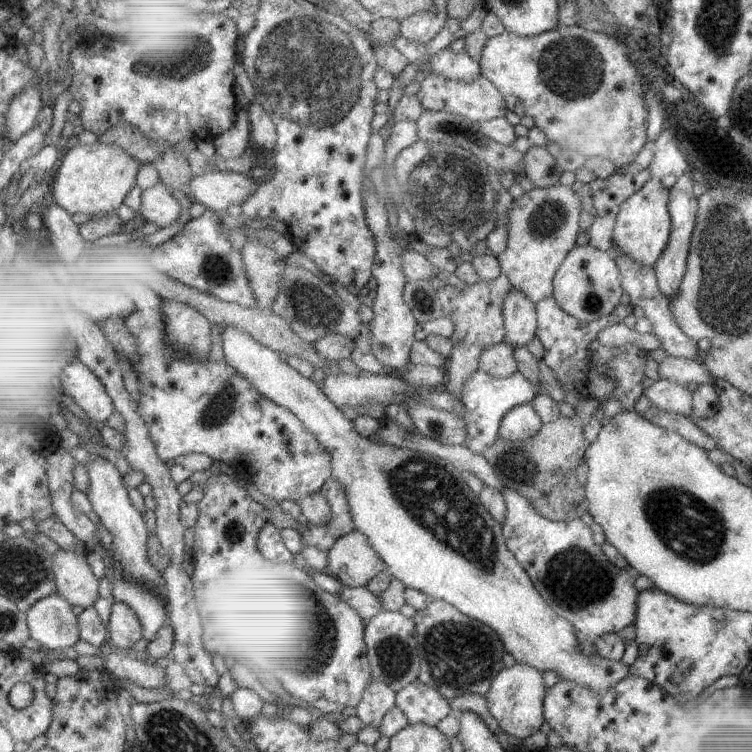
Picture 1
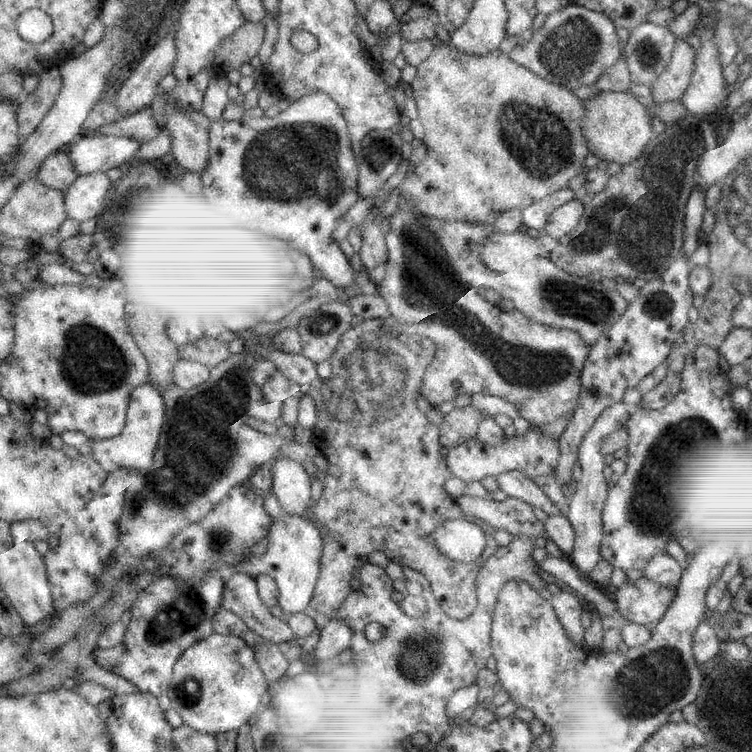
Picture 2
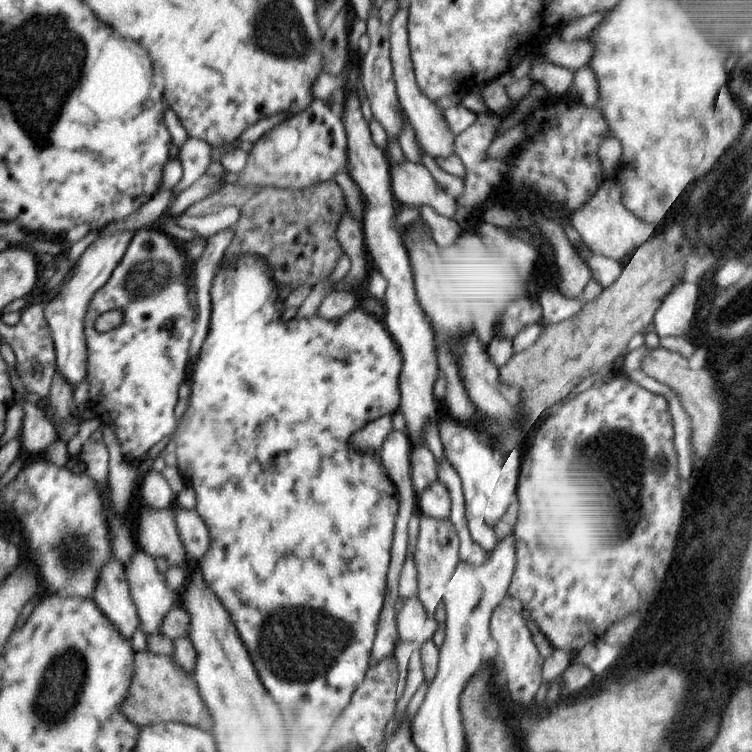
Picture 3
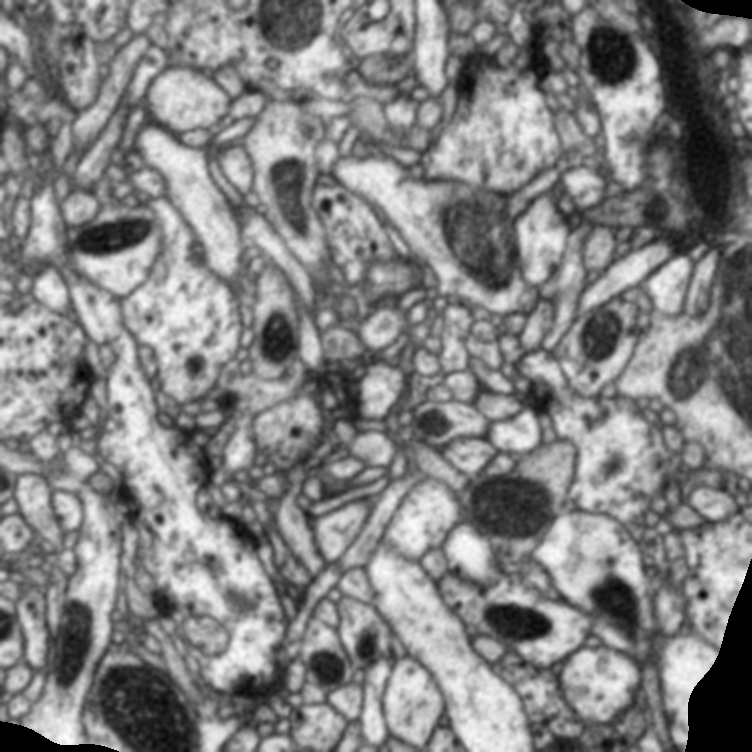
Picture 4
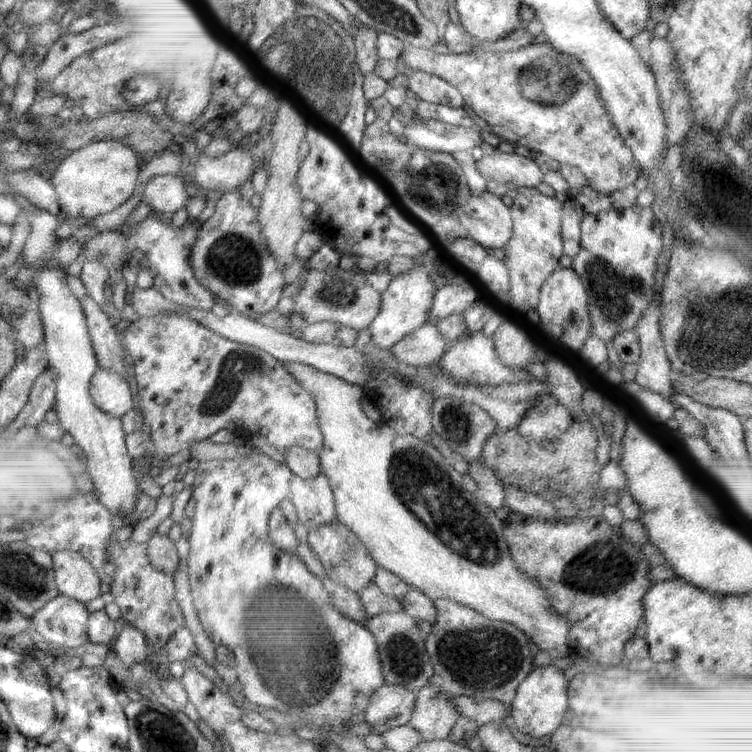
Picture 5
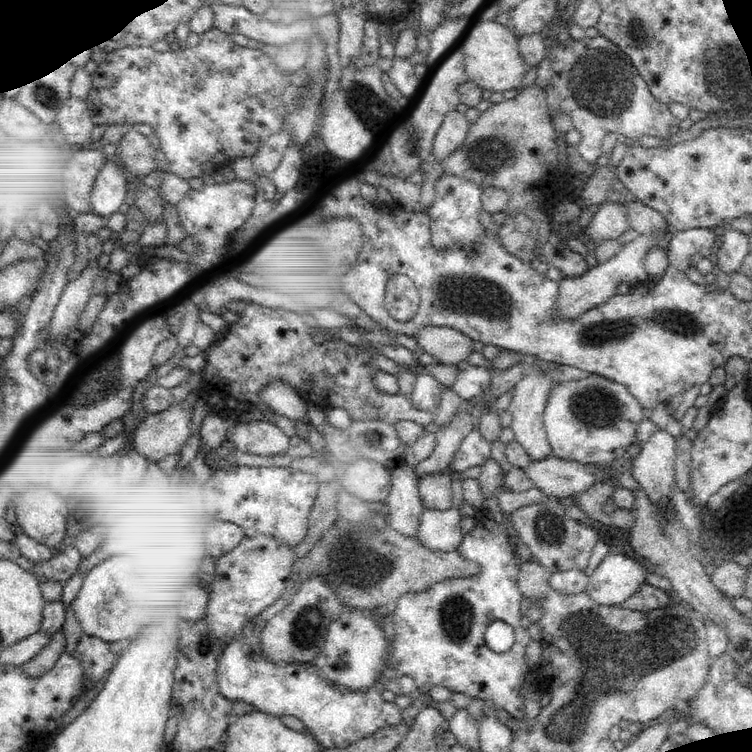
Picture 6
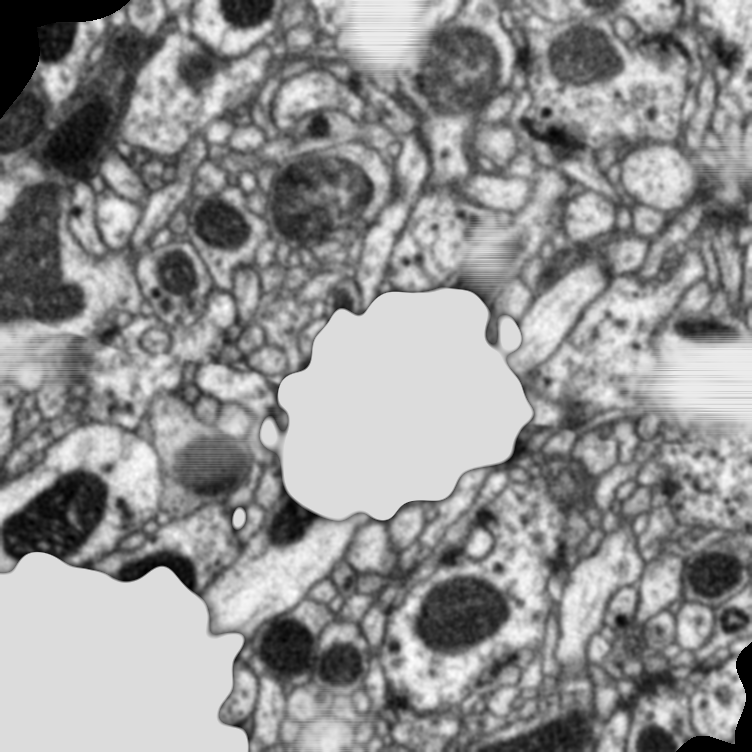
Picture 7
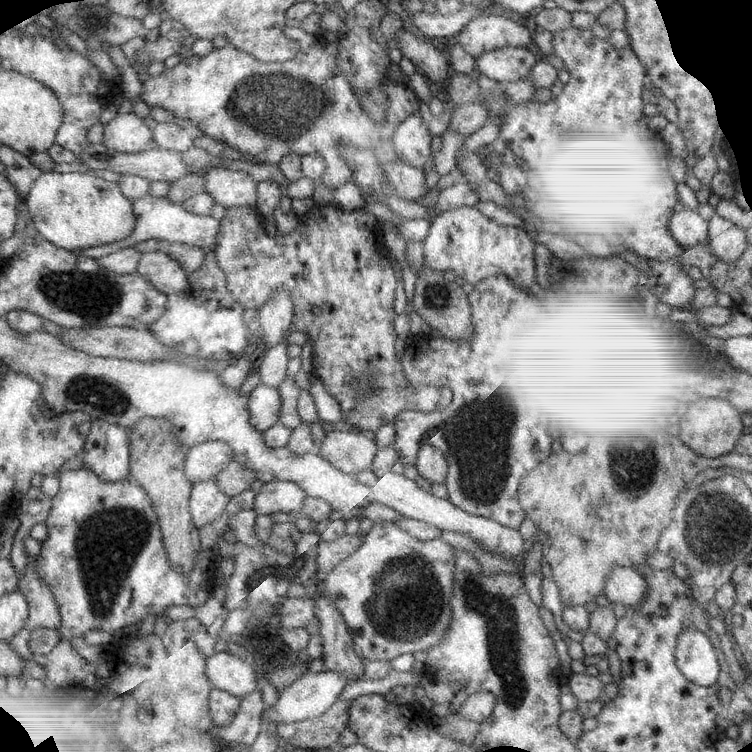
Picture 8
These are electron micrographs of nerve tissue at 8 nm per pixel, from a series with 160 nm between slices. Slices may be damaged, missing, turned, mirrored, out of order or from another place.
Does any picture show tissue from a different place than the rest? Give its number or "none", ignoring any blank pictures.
3

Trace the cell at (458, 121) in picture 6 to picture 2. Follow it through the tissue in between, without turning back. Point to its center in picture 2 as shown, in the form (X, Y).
(561, 221)

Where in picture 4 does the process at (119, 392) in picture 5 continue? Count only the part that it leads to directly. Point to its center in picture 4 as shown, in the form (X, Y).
(49, 289)

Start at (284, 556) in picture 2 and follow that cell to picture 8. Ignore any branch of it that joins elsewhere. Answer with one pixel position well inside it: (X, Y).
(158, 219)

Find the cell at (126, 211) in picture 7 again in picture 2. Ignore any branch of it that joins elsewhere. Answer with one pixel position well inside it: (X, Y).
(84, 199)

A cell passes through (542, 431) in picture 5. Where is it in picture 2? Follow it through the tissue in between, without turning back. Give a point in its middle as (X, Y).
(279, 391)

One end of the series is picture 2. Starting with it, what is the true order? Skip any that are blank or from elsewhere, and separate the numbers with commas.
2, 8, 6, 4, 7, 1, 5

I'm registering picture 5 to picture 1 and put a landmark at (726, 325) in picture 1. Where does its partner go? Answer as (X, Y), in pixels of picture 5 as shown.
(705, 360)

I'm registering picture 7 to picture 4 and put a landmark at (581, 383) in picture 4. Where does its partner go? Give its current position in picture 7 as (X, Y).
(186, 311)

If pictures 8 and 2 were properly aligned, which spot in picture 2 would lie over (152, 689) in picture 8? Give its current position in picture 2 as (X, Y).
(27, 231)

